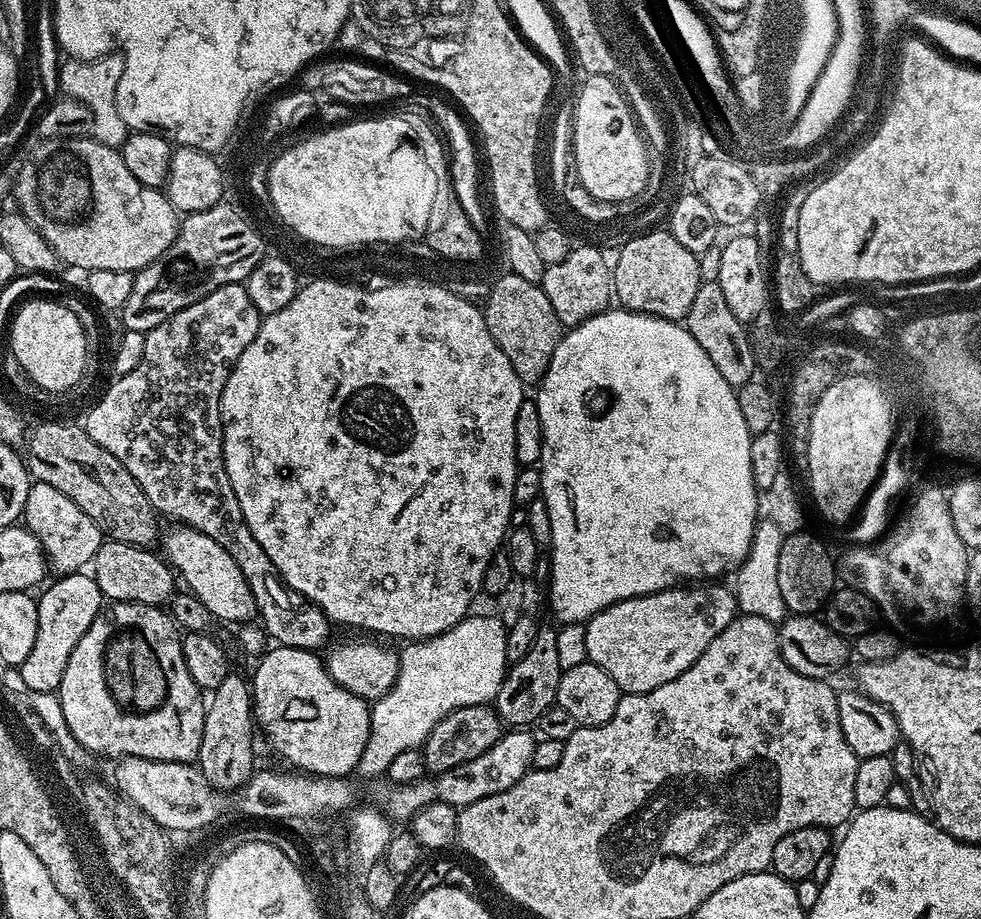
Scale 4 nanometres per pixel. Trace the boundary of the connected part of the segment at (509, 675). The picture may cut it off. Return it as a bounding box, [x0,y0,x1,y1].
[494,623,563,728]

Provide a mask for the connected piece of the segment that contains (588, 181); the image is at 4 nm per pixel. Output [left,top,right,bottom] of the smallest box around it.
[571,75,642,198]

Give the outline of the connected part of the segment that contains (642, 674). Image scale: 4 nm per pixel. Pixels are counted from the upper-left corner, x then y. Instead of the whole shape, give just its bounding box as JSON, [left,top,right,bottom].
[582,586,738,694]

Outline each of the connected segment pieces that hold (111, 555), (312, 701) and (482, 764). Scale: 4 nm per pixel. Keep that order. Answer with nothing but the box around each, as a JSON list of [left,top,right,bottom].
[[90,539,174,605],[250,646,372,778],[374,730,536,822]]

